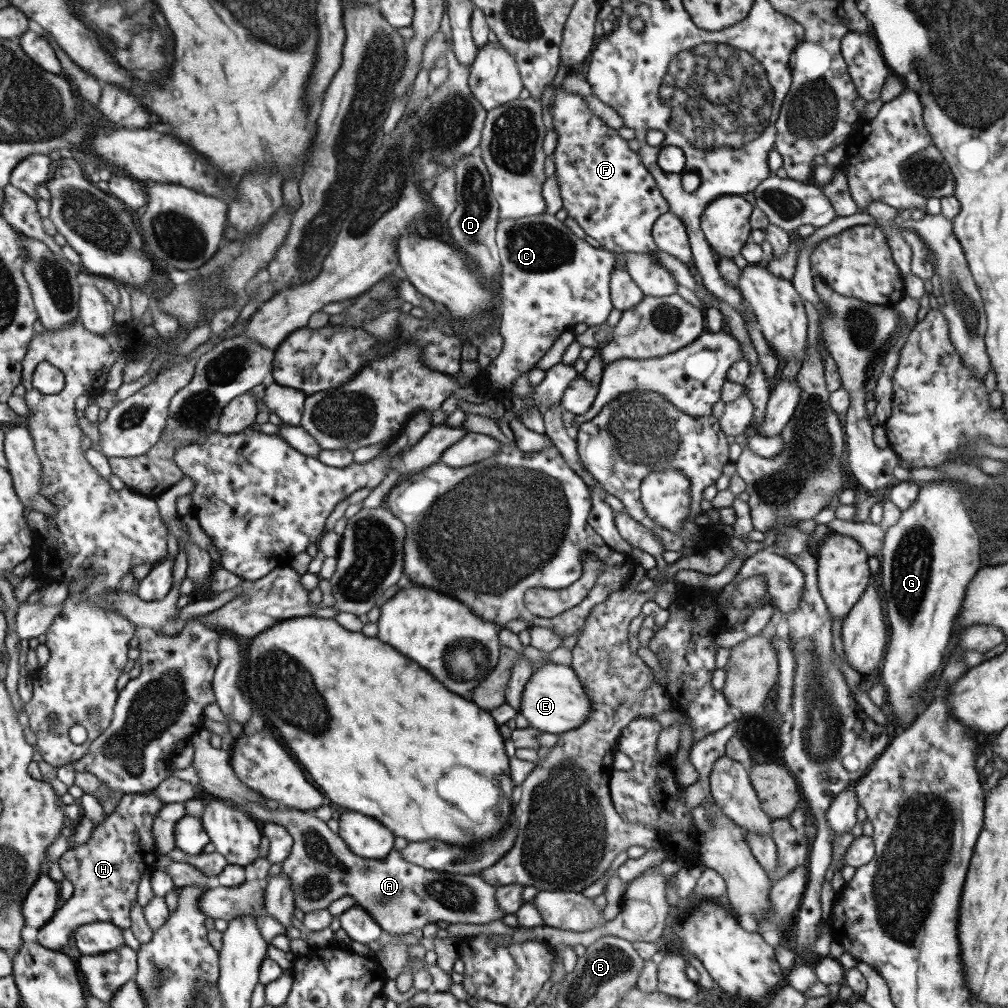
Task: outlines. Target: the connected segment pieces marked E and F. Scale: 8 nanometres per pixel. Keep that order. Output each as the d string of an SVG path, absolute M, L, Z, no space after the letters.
M546 662L535 672L531 672L529 681L525 684L519 713L533 727L549 734L563 734L567 730L575 730L587 720L591 712L590 699L585 695L585 690L570 666Z
M555 88L549 106L549 112L553 117L553 130L558 135L556 148L552 154L555 156L554 175L563 202L562 208L567 212L567 217L575 220L587 236L597 240L601 248L611 253L656 251L650 233L652 224L661 214L669 212L668 205L638 154L629 150L626 141L618 136L616 130L607 129L607 125L603 124L601 119L591 115L582 98Z

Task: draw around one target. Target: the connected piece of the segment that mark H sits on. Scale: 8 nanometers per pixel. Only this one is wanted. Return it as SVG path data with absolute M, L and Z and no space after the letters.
M143 790L143 792L122 794L119 802L105 820L97 823L91 832L90 838L82 845L66 848L62 855L57 859L58 865L65 879L72 884L72 894L63 902L53 916L42 927L37 929L37 935L32 936L39 946L47 948L47 950L60 951L61 946L65 946L69 942L71 932L79 928L79 925L90 922L110 922L117 928L127 928L131 925L129 918L129 909L136 902L135 892L137 890L138 881L141 876L150 876L154 870L153 864L157 855L155 843L152 840L150 829L153 823L153 817L157 815L159 809L165 806L165 802L161 802L155 792L152 790Z

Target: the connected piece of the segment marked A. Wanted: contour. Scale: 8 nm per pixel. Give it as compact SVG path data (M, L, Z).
M259 802L230 805L256 821L262 823L273 822L281 826L292 839L290 853L281 862L281 871L289 877L293 891L293 906L299 907L303 914L327 908L330 902L341 896L351 896L356 906L361 906L377 924L379 928L389 934L407 934L413 930L421 930L425 924L436 923L439 920L451 924L485 924L492 920L501 920L505 914L495 904L495 886L487 884L479 874L453 874L425 870L421 866L405 862L401 852L393 848L383 858L362 859L348 850L343 840L327 828L323 820L315 817L313 813L298 811L289 808L269 808Z

